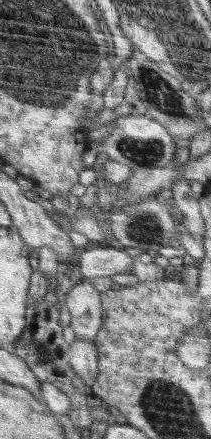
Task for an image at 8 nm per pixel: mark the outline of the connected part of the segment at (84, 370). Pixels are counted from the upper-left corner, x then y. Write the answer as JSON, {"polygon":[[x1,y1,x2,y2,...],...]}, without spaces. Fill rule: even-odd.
{"polygon":[[75,339,70,345,70,364,73,373,83,381,83,385,92,387,99,375,98,352,91,341]]}

